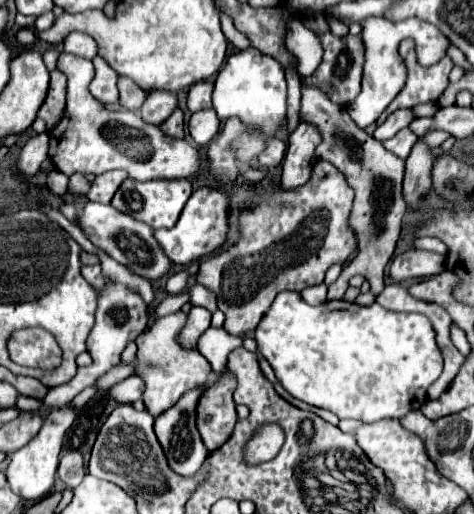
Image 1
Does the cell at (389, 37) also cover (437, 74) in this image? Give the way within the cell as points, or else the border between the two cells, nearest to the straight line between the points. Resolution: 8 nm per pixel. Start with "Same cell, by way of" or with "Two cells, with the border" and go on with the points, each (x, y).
Two cells, with the border (376, 123), (383, 111), (386, 110), (386, 107), (390, 105), (406, 84), (406, 64), (399, 55), (398, 49), (403, 40), (413, 40)

